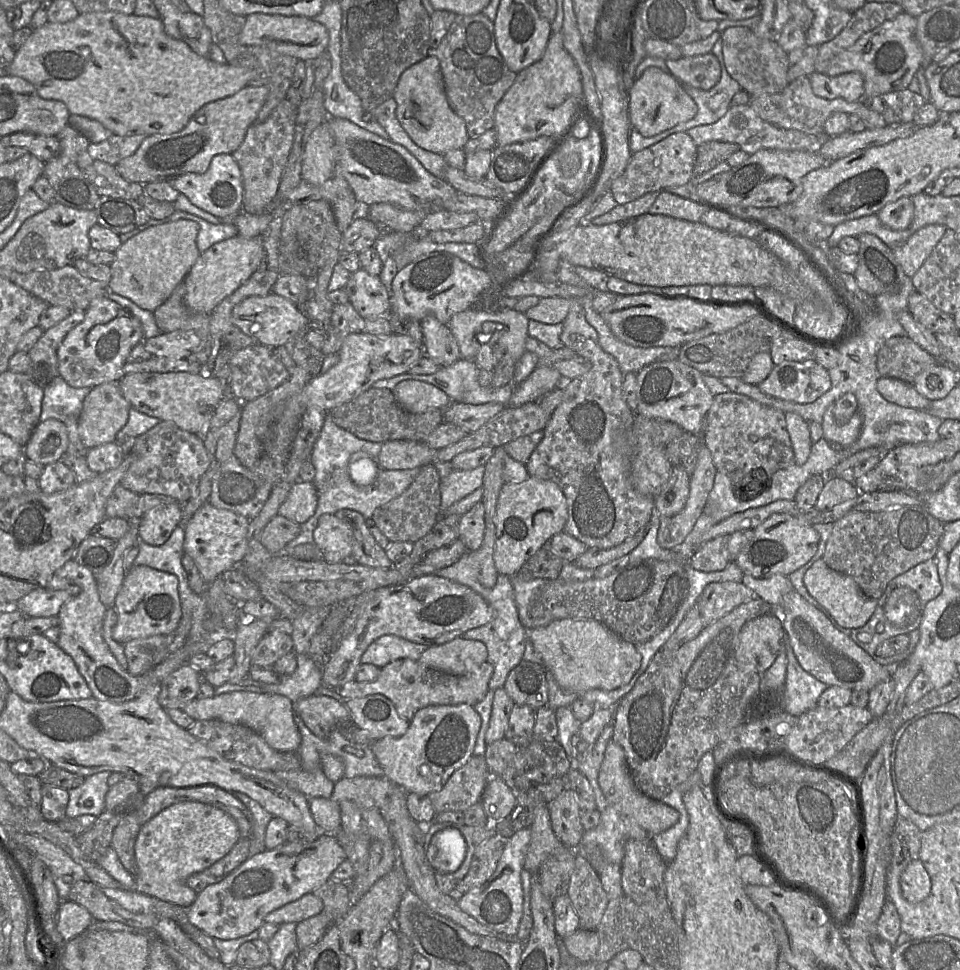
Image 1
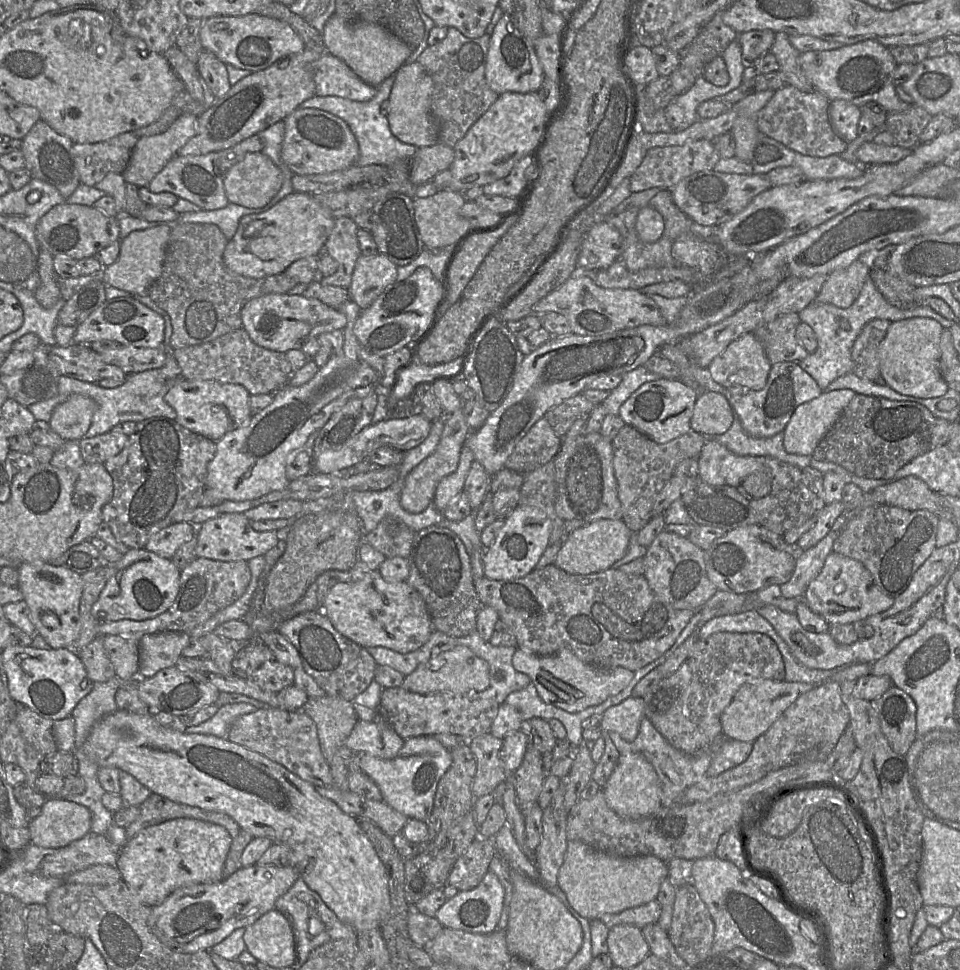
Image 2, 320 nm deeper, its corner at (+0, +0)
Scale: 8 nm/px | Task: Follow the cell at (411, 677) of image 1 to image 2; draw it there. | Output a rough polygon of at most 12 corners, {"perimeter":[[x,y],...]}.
{"perimeter":[[491,687],[465,694],[384,688],[379,715],[402,739],[490,732]]}

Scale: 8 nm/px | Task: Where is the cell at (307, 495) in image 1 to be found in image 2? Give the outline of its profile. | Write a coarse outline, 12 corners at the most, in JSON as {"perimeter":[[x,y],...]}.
{"perimeter":[[244,513],[197,526],[195,556],[249,561],[280,539]]}

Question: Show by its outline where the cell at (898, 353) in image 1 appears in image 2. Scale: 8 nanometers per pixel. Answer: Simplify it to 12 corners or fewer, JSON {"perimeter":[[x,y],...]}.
{"perimeter":[[869,321],[856,338],[853,372],[875,381],[880,374],[879,346],[890,326]]}

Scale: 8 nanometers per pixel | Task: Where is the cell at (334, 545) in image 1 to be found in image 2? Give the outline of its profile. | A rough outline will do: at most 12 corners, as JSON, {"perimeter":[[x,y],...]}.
{"perimeter":[[353,331],[307,383],[216,441],[206,489],[245,501],[286,488],[288,459],[350,399],[384,357]]}

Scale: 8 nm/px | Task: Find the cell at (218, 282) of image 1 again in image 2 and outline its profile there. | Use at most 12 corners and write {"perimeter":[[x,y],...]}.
{"perimeter":[[294,191],[243,216],[223,261],[245,277],[324,252],[334,220]]}

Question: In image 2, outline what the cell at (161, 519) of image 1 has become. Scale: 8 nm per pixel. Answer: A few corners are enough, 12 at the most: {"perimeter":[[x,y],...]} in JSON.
{"perimeter":[[172,523],[152,535],[144,549],[171,559],[196,527]]}

